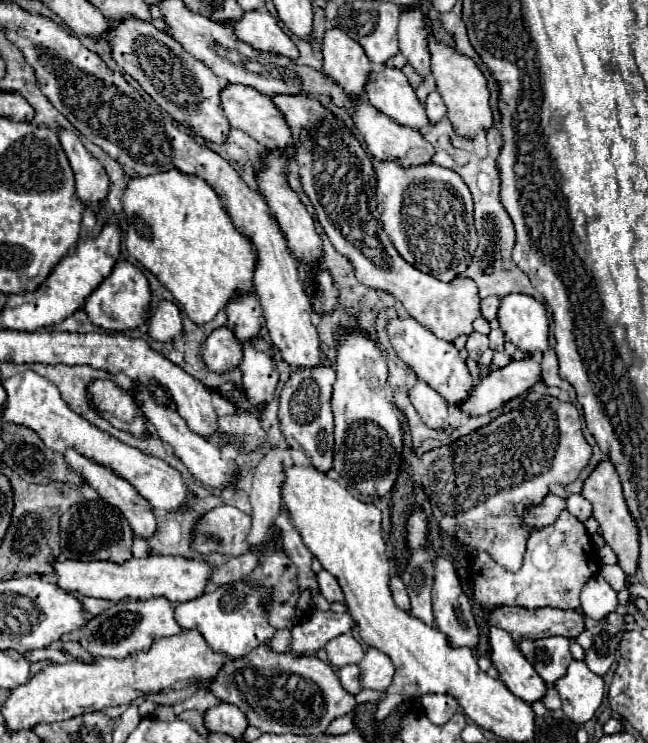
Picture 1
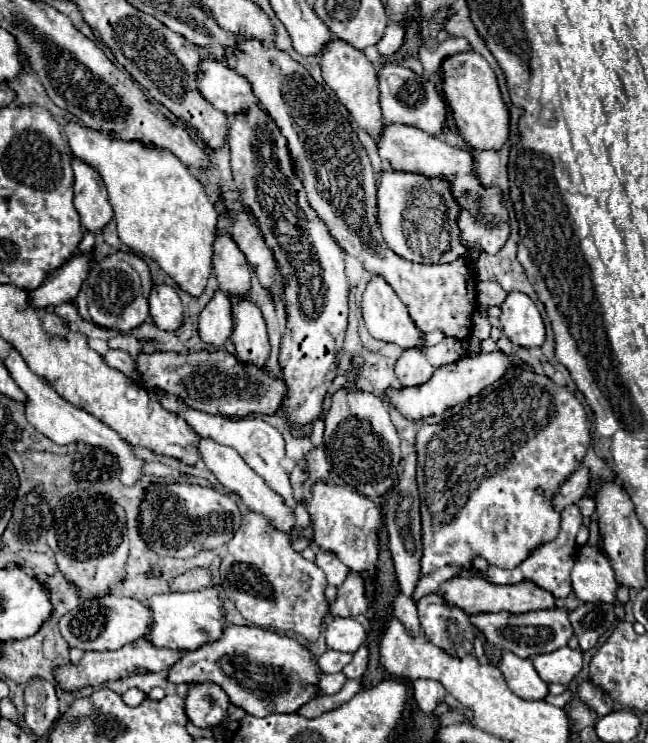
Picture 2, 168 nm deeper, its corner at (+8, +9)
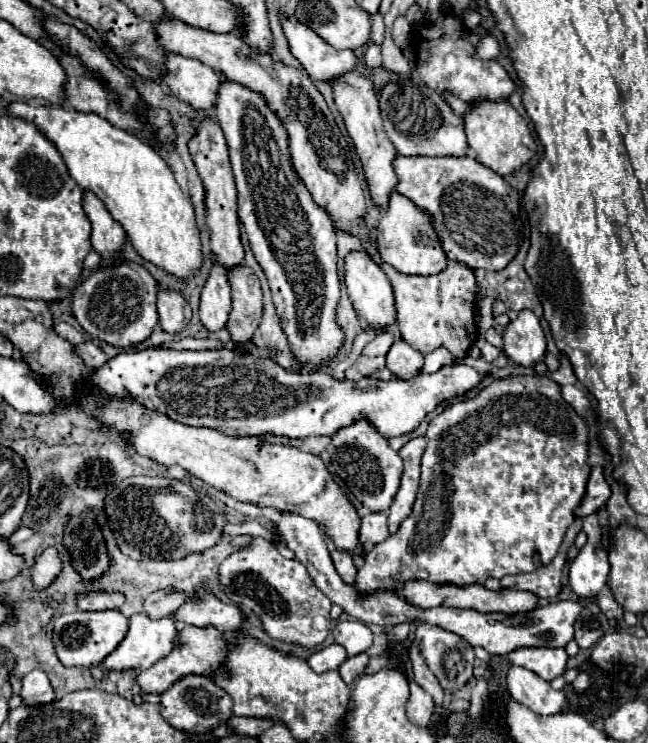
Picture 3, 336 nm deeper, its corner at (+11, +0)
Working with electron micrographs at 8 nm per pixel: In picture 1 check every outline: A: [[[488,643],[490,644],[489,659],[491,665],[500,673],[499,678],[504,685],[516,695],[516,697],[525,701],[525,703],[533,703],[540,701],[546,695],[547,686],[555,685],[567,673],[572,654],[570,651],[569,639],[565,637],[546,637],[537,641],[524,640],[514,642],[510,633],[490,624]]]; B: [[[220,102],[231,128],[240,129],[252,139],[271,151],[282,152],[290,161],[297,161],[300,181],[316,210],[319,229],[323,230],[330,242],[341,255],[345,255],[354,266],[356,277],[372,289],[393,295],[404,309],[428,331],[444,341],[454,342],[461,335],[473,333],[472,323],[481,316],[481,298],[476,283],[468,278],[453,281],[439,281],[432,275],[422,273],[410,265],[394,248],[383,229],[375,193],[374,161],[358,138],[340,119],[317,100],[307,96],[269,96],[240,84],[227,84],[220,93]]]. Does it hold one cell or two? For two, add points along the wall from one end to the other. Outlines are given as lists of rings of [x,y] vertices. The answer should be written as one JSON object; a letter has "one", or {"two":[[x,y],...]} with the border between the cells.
{"A":{"two":[[517,642],[520,652],[547,685]]},"B":{"two":[[272,96],[271,100],[282,113],[294,139],[294,159]]}}

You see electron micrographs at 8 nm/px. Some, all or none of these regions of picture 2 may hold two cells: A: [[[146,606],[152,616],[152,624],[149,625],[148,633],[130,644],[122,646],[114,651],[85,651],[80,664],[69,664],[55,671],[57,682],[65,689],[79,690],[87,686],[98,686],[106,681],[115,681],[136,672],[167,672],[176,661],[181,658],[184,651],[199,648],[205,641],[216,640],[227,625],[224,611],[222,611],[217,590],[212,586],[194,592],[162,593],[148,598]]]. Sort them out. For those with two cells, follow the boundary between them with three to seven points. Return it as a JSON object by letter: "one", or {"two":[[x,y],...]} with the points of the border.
{"A":{"two":[[142,637],[157,647],[169,647],[173,650],[183,651]]}}

